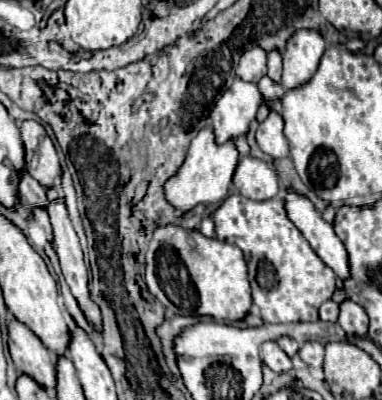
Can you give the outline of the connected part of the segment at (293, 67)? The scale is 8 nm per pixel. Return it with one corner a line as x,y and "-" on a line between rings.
297,30
285,46
283,52
283,78
281,84
285,90
295,90
309,82
315,74
319,60
327,44
315,30

